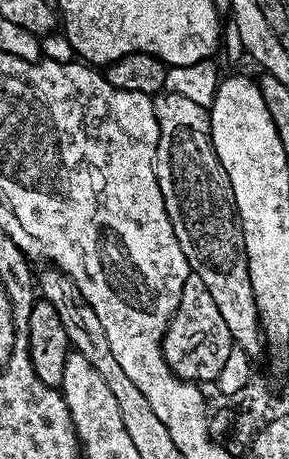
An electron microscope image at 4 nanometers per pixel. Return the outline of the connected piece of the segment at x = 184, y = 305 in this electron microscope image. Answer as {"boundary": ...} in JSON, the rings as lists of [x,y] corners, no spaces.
{"boundary":[[[190,275],[183,286],[183,294],[179,298],[179,306],[169,320],[161,349],[165,355],[167,366],[181,380],[202,382],[216,381],[219,370],[227,366],[227,354],[235,347],[231,330],[227,330],[227,322],[219,314],[215,301],[207,286],[203,286],[203,278]]]}

